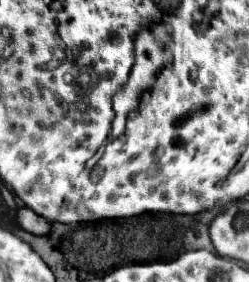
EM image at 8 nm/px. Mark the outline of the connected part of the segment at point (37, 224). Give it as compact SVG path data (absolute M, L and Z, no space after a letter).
M20 208L16 212L16 222L20 224L20 228L24 228L32 234L48 234L50 232L50 224L30 208Z

